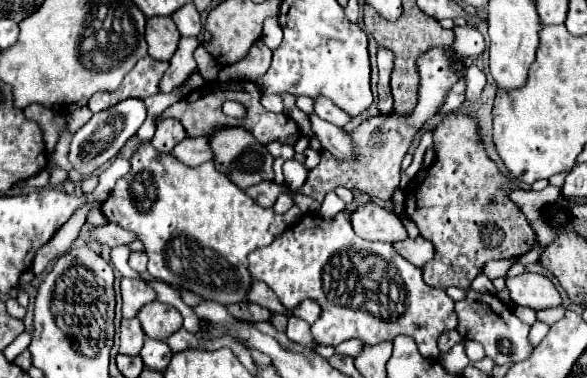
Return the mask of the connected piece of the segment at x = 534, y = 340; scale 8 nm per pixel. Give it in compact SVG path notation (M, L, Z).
M536 321L532 326L529 332L529 340L532 345L538 345L549 331L549 325L541 321Z

